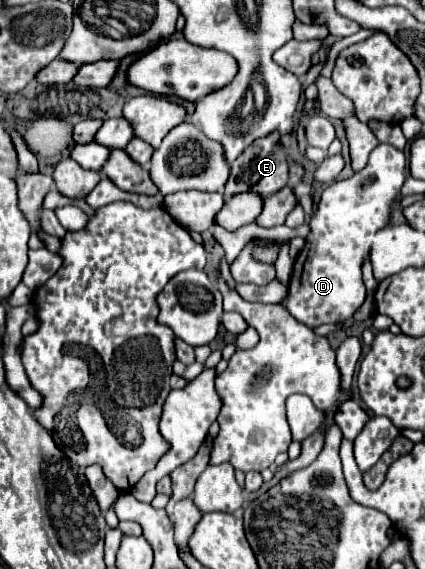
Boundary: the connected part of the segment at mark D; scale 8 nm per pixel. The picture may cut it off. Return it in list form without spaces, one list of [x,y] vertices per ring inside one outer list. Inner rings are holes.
[[[379,144],[367,166],[347,180],[329,184],[309,220],[309,234],[305,248],[295,258],[287,310],[305,326],[333,324],[351,318],[365,302],[365,286],[361,278],[363,262],[369,258],[373,236],[383,226],[389,226],[391,206],[397,200],[405,182],[405,156],[391,144]]]

